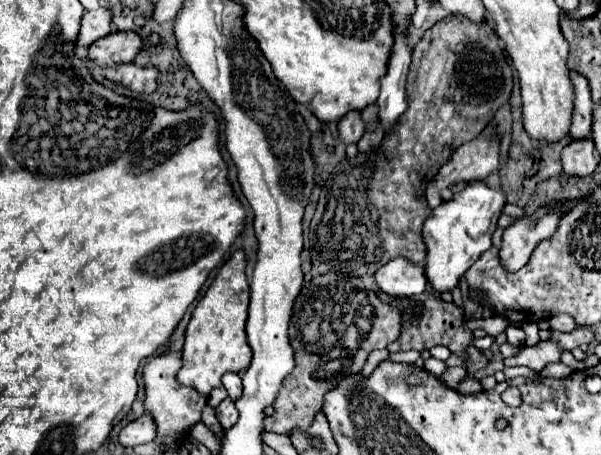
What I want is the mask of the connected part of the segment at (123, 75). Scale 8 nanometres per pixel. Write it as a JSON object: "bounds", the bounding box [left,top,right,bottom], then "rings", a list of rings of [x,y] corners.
{"bounds":[103,64,159,94],"rings":[[[119,64],[103,70],[103,76],[111,82],[119,82],[135,94],[151,94],[157,88],[159,70],[153,66],[135,66],[135,64]]]}

